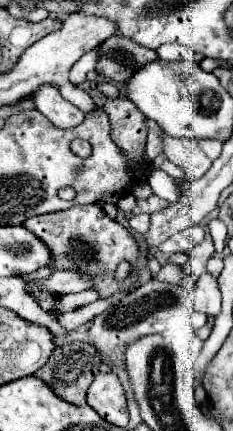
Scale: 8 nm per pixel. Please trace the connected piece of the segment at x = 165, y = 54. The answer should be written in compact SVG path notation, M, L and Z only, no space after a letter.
M164 44L156 52L158 52L160 60L168 60L168 62L170 60L184 60L188 56L188 50L180 44Z

